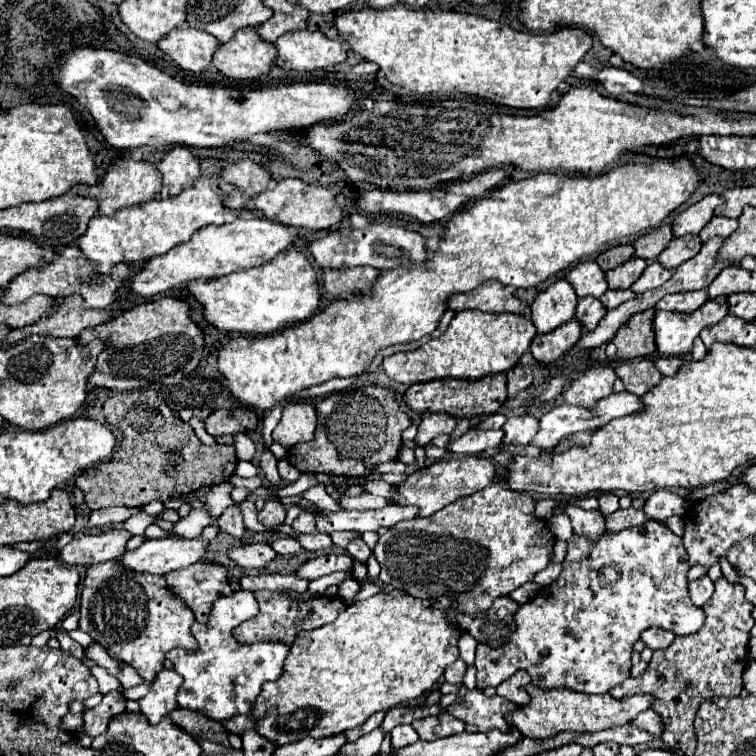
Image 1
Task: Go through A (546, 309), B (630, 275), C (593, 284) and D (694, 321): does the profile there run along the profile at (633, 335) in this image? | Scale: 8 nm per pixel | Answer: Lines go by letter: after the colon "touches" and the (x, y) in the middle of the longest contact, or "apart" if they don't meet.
A: apart
B: apart
C: apart
D: touches (654, 333)

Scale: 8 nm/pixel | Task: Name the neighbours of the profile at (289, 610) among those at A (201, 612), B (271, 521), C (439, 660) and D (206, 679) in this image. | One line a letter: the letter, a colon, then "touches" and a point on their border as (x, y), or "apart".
A: apart
B: apart
C: touches (321, 626)
D: touches (258, 641)

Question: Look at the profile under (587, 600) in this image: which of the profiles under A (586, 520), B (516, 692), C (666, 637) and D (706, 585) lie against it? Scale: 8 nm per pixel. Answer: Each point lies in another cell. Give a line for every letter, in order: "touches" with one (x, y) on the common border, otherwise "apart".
A: touches (589, 540)
B: touches (514, 673)
C: touches (658, 627)
D: touches (690, 599)

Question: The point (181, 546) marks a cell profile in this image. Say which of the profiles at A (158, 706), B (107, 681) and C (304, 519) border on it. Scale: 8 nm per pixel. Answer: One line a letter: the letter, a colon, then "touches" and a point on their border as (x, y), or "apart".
A: apart
B: apart
C: apart

